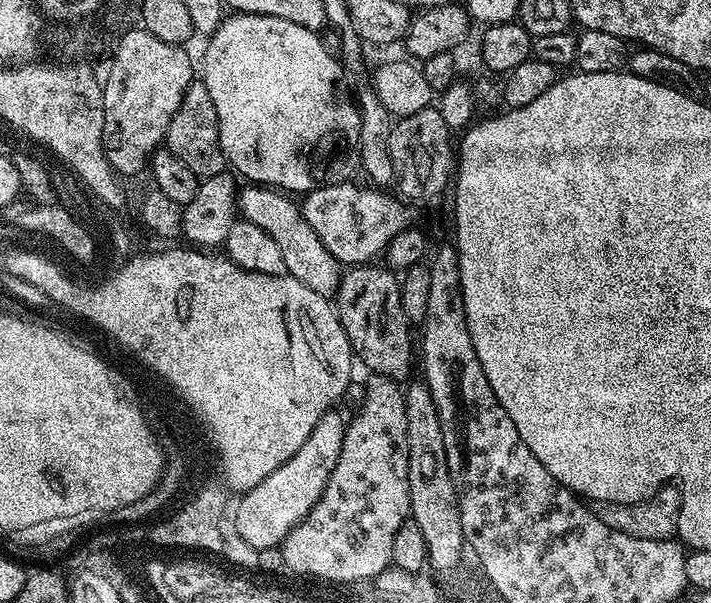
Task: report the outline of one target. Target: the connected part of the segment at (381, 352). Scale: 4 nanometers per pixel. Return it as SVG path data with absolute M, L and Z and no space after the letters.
M371 263L352 266L341 275L334 307L344 315L346 334L352 343L355 359L359 363L361 360L369 368L369 373L404 382L413 375L414 336L408 333L410 321L402 310L400 282L397 273L387 267L372 267L376 266Z

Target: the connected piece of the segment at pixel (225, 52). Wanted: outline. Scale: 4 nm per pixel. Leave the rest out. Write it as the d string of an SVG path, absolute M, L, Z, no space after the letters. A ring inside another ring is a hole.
M235 11L225 15L207 37L202 79L206 90L210 90L214 110L218 110L224 159L253 185L271 186L288 194L307 194L308 184L312 184L312 180L308 180L308 160L304 160L304 152L312 148L312 140L316 140L316 136L328 128L328 120L332 120L332 96L338 91L332 80L336 80L336 67L341 64L318 37L315 31L285 18Z

